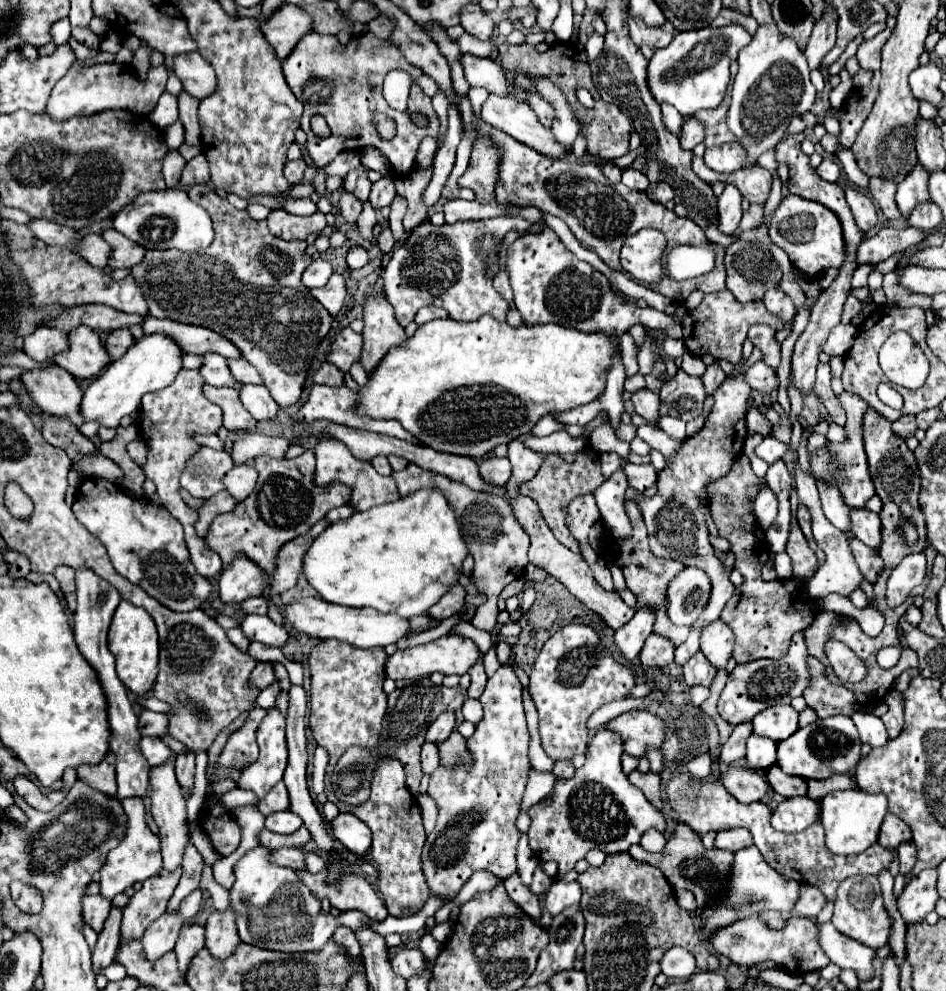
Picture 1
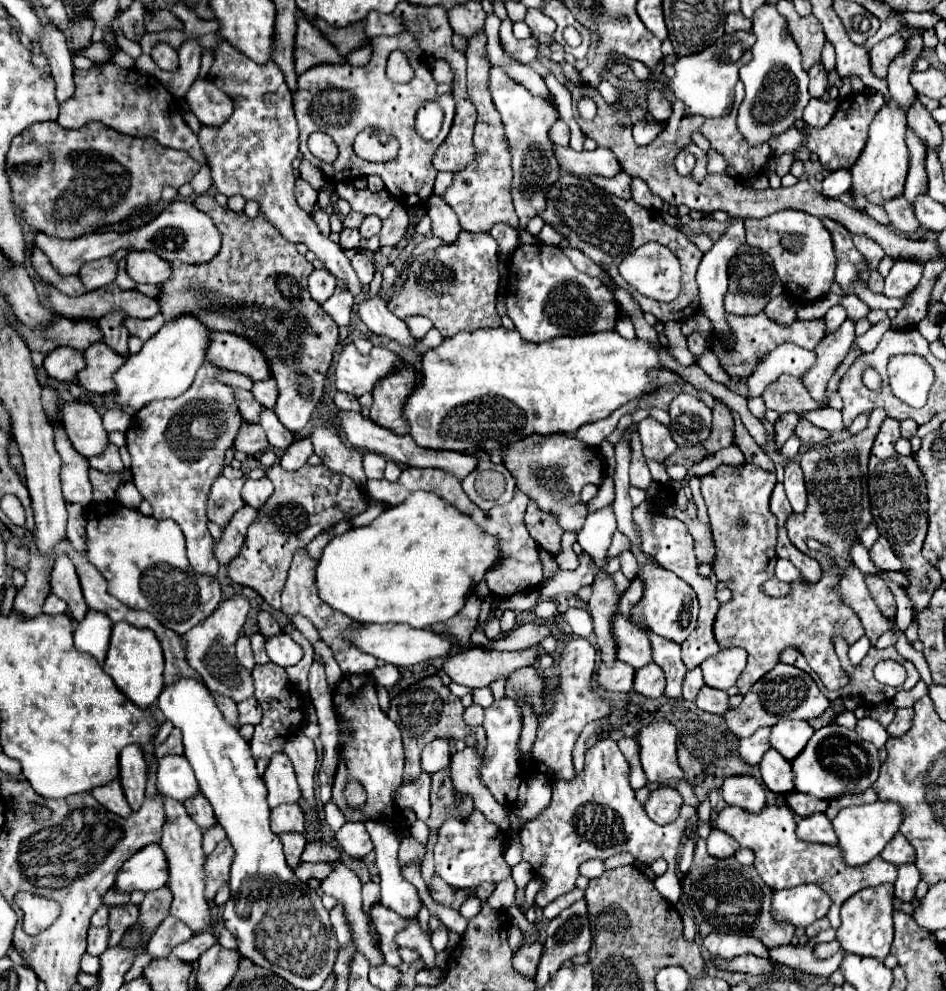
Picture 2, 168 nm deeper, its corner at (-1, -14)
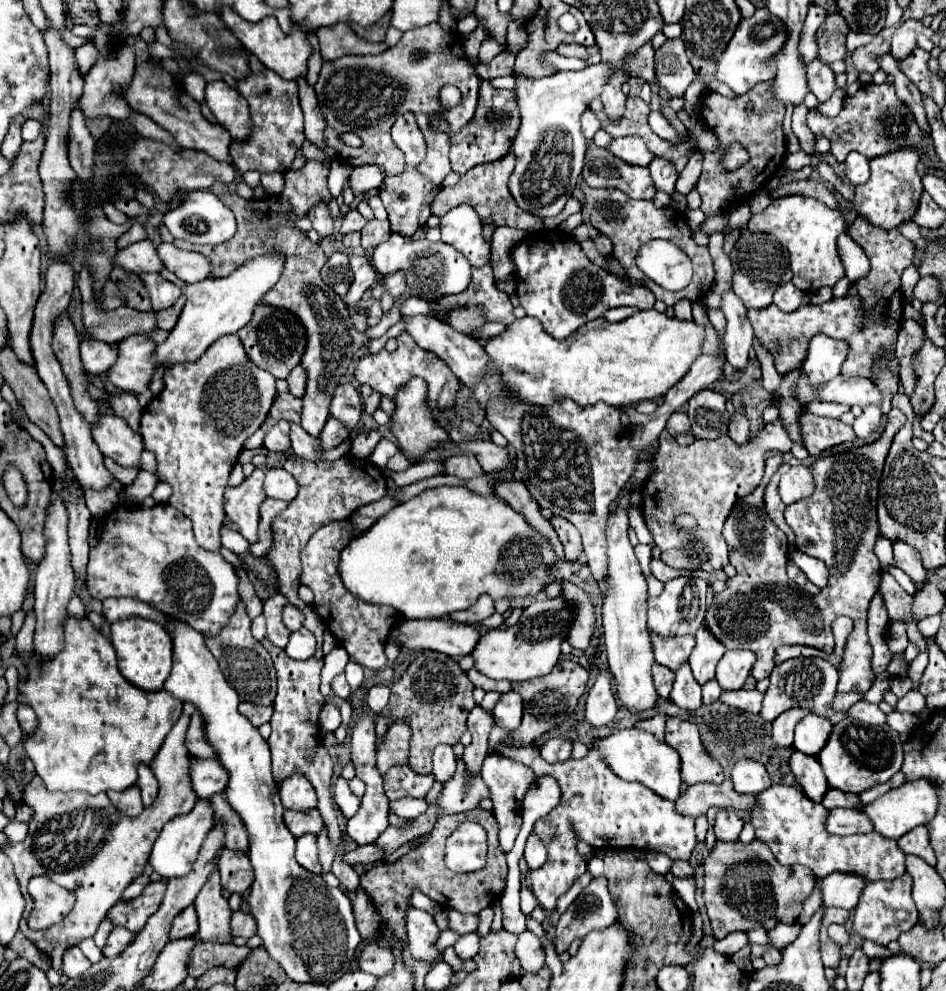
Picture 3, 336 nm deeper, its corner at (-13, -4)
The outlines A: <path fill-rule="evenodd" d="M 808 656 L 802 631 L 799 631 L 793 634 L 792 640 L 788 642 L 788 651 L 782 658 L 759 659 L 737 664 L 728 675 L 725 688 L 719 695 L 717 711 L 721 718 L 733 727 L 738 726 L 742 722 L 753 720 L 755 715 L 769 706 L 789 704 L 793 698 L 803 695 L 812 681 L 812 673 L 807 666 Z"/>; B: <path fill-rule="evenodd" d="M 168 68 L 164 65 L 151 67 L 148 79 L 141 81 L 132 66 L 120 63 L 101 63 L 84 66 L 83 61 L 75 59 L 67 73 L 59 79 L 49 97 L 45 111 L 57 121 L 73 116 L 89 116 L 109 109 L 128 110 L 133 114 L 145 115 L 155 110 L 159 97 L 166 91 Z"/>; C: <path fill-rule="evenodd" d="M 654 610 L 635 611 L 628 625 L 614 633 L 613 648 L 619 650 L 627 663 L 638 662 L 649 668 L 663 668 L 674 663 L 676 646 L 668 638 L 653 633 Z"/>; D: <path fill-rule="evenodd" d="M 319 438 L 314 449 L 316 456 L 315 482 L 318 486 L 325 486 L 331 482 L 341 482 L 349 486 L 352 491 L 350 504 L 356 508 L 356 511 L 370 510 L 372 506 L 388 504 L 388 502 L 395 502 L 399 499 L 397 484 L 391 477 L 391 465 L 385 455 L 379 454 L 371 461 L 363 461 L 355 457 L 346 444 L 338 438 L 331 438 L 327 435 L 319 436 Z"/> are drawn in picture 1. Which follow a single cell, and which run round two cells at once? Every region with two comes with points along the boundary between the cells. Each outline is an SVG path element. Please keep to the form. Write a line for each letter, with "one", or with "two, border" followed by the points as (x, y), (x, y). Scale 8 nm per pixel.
A: one
B: one
C: two, border (652, 633), (644, 640), (638, 653), (637, 661)
D: two, border (370, 461), (372, 467), (378, 473), (390, 476)

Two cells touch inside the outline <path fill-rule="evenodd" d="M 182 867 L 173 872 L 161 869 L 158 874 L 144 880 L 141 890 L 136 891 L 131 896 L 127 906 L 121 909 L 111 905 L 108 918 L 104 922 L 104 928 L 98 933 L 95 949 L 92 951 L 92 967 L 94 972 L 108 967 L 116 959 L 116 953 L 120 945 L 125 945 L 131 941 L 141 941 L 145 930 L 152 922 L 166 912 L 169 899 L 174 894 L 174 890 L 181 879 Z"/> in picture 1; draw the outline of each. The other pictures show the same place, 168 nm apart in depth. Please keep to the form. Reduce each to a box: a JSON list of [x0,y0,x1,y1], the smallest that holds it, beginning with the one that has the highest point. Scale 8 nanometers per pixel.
[[120,867,182,945],[92,905,122,972]]

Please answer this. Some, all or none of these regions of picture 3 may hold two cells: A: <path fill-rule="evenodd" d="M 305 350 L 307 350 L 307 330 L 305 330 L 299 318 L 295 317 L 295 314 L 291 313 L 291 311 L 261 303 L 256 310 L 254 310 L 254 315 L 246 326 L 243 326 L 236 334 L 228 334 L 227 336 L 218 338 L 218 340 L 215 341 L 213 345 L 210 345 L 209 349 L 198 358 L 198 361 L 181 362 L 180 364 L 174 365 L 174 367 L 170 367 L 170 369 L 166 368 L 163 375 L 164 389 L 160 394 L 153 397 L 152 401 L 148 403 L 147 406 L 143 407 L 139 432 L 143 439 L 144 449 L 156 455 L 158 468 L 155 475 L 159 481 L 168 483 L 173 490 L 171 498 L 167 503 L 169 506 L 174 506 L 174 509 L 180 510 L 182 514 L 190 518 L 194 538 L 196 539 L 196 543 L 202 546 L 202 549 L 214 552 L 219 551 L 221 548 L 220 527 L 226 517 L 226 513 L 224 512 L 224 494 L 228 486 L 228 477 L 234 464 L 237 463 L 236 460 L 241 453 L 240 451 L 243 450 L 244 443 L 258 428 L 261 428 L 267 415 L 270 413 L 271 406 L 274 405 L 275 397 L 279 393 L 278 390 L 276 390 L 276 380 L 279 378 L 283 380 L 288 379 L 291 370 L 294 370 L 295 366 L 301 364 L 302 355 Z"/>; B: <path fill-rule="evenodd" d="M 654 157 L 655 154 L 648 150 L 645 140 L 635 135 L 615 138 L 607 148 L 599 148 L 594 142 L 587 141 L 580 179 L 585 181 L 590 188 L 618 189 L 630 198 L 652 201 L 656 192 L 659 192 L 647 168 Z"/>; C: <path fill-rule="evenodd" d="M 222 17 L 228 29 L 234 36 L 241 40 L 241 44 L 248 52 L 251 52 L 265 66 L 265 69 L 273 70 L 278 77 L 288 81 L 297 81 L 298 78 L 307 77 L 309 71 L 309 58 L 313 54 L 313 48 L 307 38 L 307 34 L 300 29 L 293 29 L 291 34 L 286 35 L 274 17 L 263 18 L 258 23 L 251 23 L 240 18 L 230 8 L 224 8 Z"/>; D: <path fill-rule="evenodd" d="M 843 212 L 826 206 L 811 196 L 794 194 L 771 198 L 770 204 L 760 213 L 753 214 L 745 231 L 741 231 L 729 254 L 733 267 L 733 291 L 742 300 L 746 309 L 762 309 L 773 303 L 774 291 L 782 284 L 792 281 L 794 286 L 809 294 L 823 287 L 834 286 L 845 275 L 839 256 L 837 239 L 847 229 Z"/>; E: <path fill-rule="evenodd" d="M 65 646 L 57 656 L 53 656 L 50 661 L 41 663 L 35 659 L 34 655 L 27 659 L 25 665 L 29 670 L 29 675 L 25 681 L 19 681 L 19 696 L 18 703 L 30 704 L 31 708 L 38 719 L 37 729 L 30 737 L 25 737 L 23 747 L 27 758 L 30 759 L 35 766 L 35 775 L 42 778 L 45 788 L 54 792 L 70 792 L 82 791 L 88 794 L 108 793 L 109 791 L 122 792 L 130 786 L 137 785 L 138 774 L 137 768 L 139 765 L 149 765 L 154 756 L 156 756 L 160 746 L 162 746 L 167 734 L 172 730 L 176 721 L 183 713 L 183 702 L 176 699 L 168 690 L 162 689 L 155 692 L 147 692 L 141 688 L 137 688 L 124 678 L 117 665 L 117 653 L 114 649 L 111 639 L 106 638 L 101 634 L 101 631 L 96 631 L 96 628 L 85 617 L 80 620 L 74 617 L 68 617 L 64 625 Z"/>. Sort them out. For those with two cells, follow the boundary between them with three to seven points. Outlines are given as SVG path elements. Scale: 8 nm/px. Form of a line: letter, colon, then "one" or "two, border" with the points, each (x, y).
A: two, border (238, 333), (237, 335), (247, 356), (256, 365), (269, 371), (277, 378)
B: two, border (606, 148), (622, 160), (646, 167)
C: one
D: two, border (747, 229), (772, 234), (781, 243), (788, 254), (792, 280)
E: one

